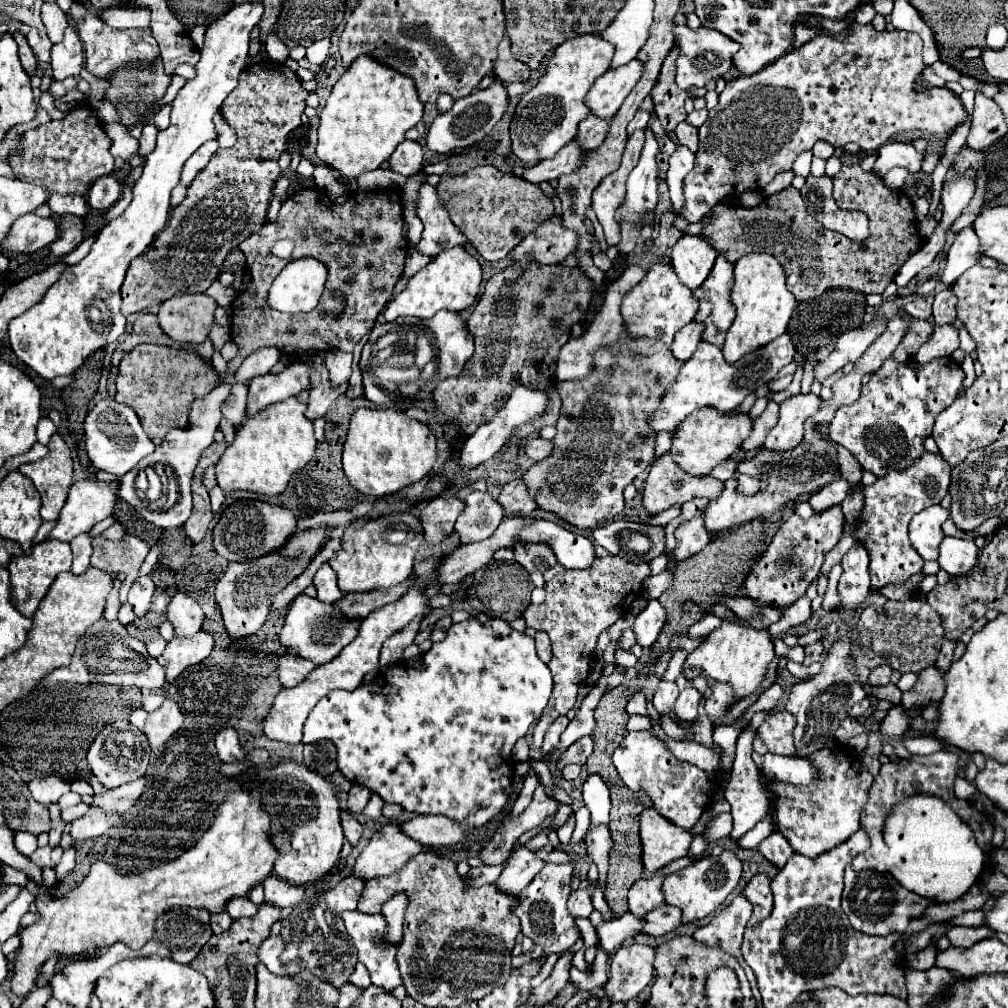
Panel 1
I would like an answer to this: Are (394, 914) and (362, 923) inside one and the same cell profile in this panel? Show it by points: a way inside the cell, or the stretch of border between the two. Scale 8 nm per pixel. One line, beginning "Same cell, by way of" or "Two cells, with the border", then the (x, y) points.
Two cells, with the border (381, 912), (385, 920), (387, 920), (387, 929), (384, 937), (389, 942), (392, 942), (392, 945), (399, 943)

